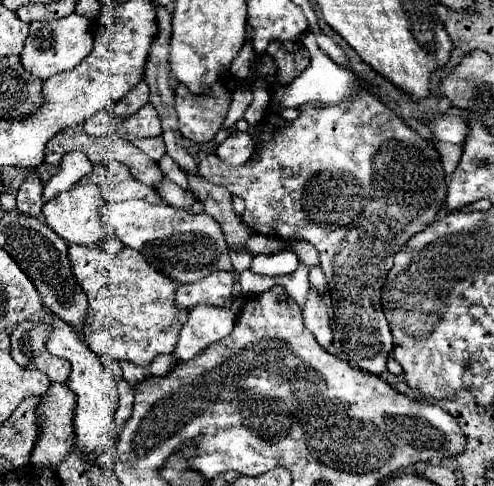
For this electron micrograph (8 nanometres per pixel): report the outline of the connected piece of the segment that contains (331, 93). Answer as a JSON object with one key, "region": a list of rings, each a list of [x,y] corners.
{"region":[[[307,30],[303,34],[303,46],[311,52],[311,64],[307,70],[301,72],[299,78],[295,78],[291,84],[287,86],[281,86],[281,84],[273,84],[271,90],[269,90],[269,96],[271,96],[271,102],[283,106],[283,108],[299,108],[307,102],[313,102],[313,100],[321,100],[321,102],[327,102],[327,104],[333,104],[333,102],[345,102],[349,100],[349,96],[353,94],[353,90],[361,88],[363,82],[359,80],[359,76],[355,76],[349,68],[341,70],[327,54],[323,54],[317,46],[317,40],[313,36],[311,30]]]}

